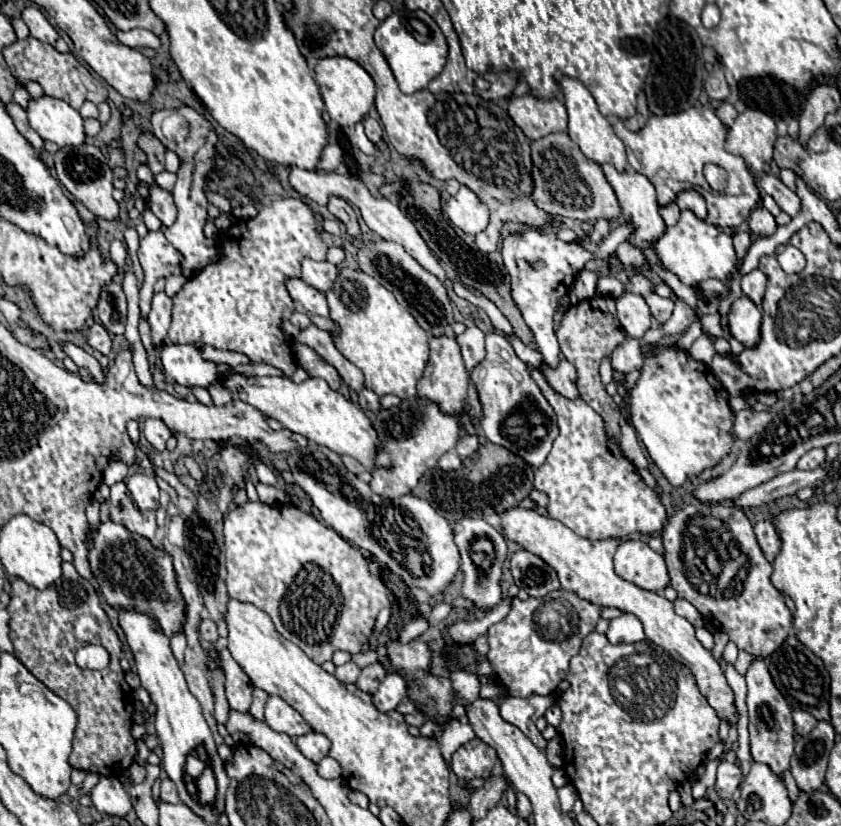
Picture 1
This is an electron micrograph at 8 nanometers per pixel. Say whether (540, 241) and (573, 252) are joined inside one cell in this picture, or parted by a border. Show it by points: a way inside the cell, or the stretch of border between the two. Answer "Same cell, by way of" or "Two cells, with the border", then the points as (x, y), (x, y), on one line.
Same cell, by way of (559, 256)

